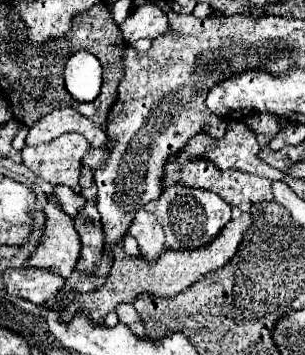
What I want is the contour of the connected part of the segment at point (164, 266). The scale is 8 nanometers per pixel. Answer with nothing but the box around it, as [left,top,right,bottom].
[63,213,263,325]

